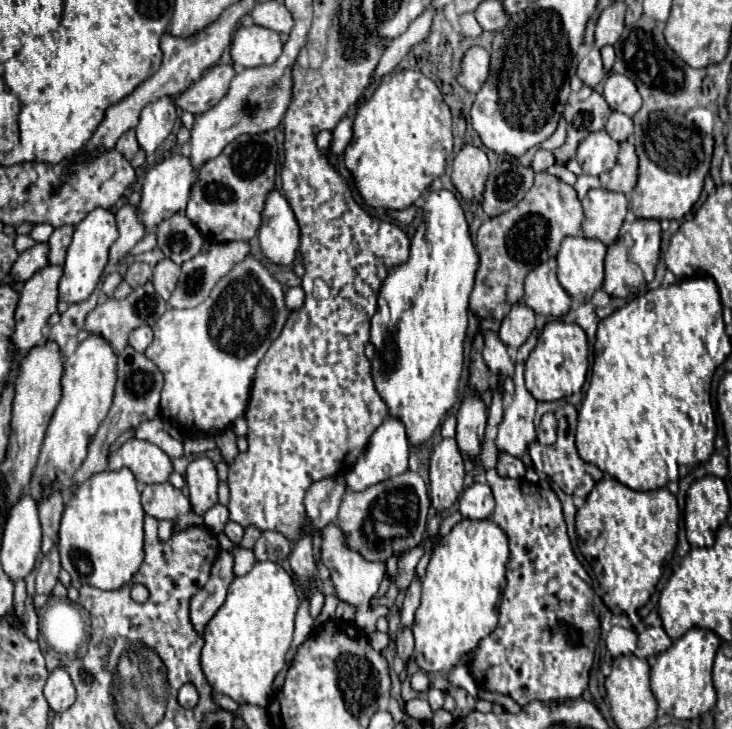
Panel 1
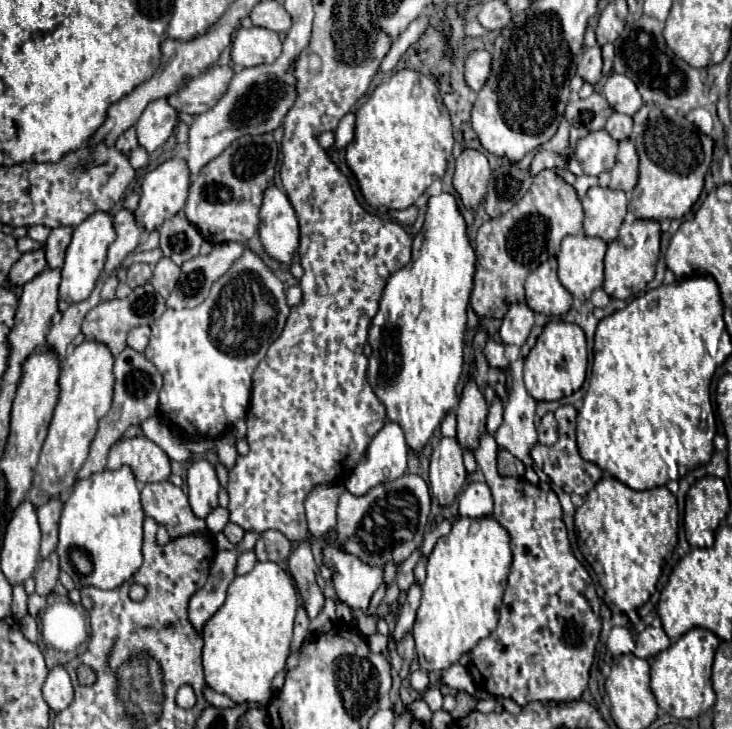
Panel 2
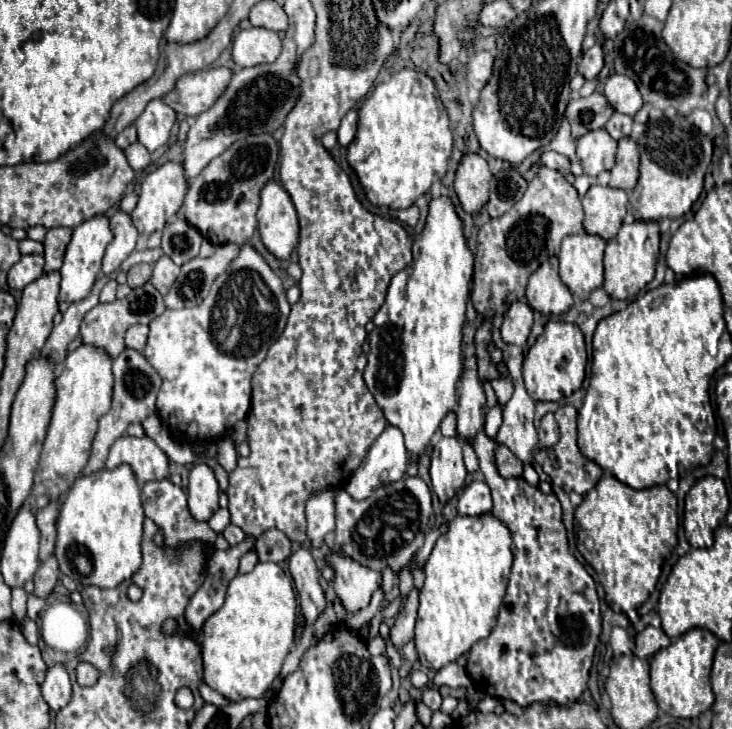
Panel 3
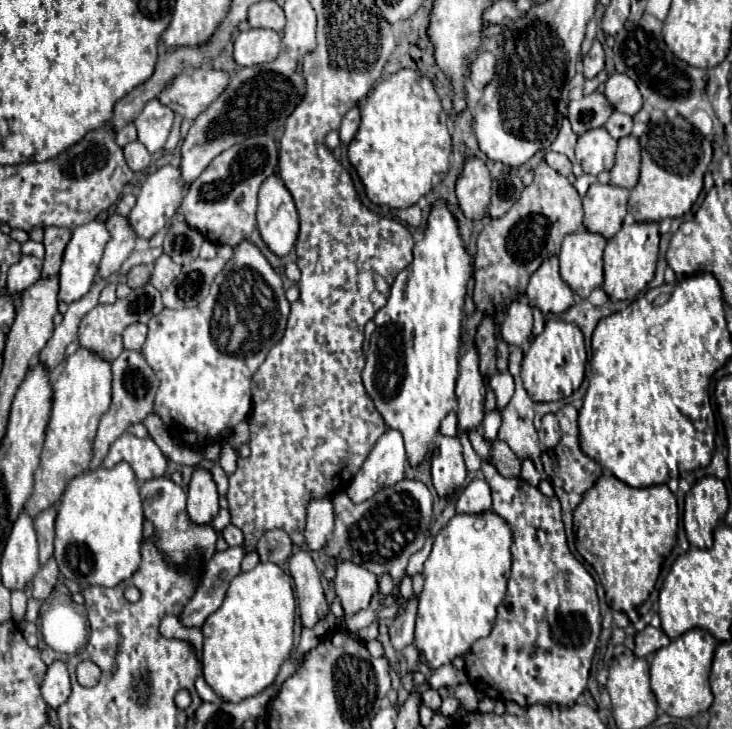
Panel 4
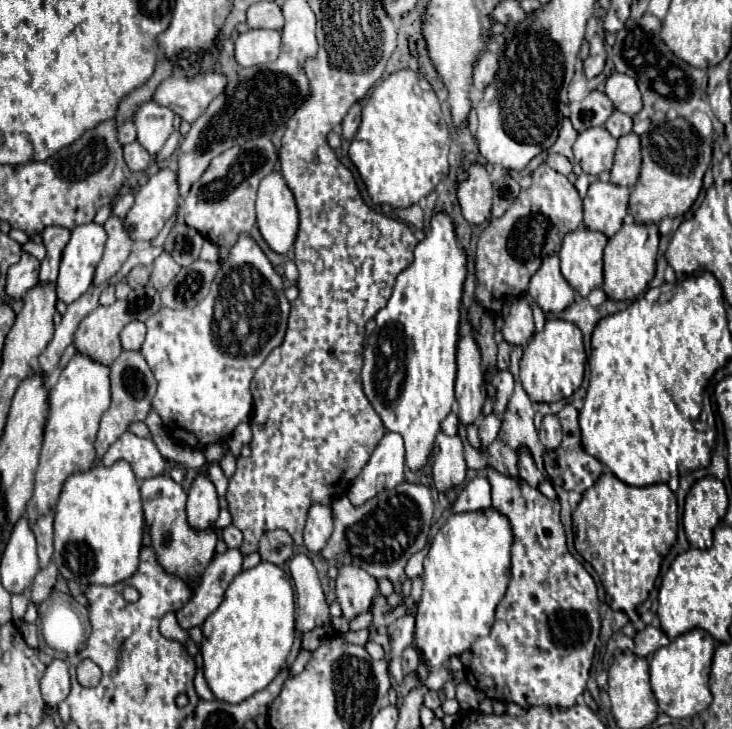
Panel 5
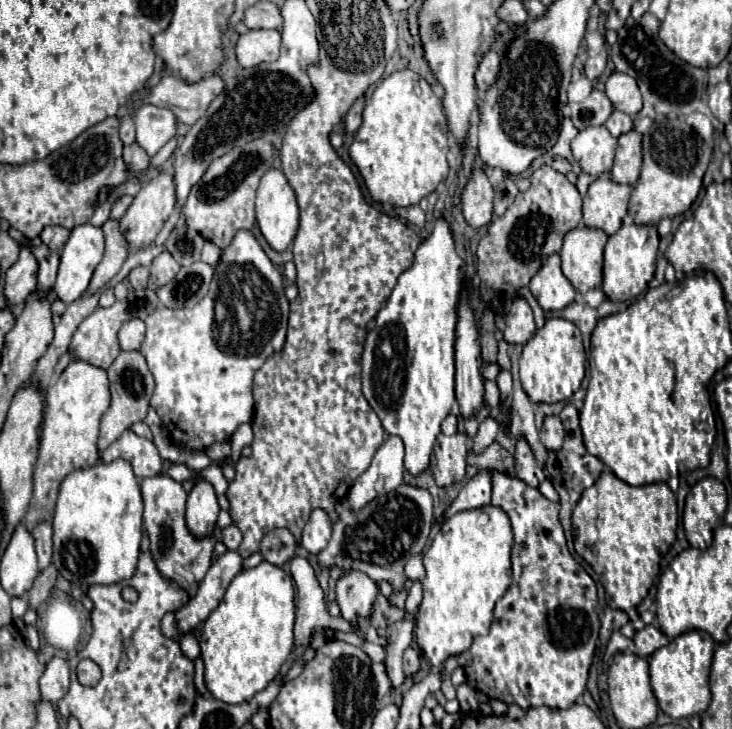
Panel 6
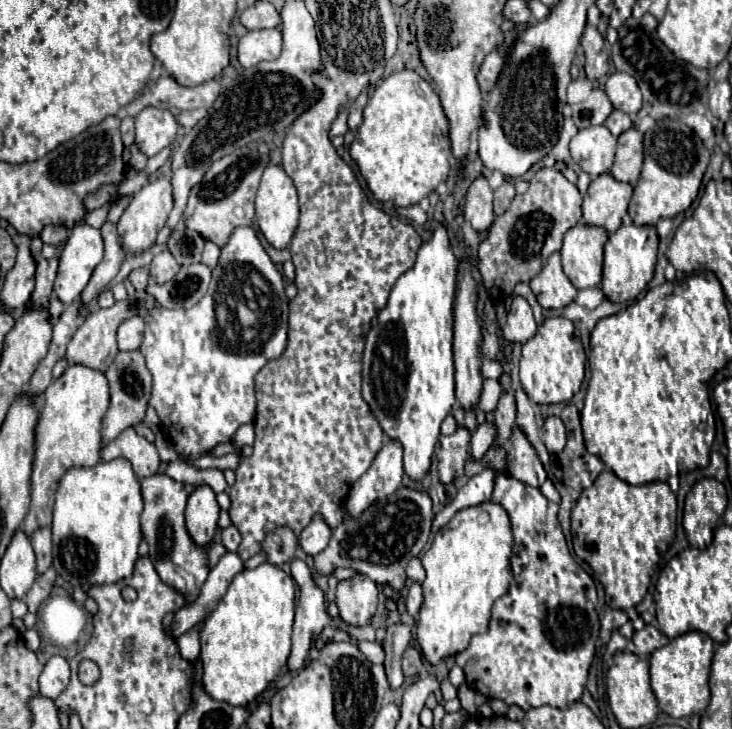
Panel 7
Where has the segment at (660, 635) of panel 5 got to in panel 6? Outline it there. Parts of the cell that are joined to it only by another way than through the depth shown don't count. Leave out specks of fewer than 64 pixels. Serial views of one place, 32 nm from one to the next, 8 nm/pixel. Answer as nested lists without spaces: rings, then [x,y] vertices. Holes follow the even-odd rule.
[[[652,624],[650,626],[646,626],[646,628],[642,628],[642,630],[638,630],[636,634],[634,634],[634,646],[636,646],[636,654],[638,656],[642,656],[642,658],[648,658],[654,650],[658,650],[658,648],[662,648],[662,646],[666,646],[670,640],[658,630],[658,628],[654,628]]]

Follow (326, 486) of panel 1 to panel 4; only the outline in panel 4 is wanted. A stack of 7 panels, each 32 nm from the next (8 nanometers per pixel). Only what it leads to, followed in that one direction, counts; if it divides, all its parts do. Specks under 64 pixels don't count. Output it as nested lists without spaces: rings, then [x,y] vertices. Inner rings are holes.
[[[330,498],[324,500],[312,500],[308,504],[308,524],[304,530],[304,538],[310,550],[320,550],[326,546],[328,536],[334,528],[334,516],[332,516],[332,502]]]

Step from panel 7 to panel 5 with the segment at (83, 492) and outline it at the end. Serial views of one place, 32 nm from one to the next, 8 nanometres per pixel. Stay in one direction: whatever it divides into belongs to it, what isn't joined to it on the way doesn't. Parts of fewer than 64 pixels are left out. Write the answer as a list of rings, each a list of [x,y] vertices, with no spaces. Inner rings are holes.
[[[118,460],[112,466],[96,464],[86,472],[74,472],[66,478],[58,504],[54,508],[54,564],[66,580],[74,580],[84,588],[92,584],[118,584],[128,580],[140,562],[142,548],[142,500],[140,484],[132,472],[132,466],[126,460]]]

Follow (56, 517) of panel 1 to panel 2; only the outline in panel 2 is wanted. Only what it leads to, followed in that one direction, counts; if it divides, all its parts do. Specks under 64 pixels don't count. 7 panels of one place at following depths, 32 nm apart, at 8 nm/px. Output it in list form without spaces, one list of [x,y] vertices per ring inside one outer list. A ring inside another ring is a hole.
[[[52,498],[48,504],[38,508],[38,524],[40,524],[40,530],[42,530],[42,546],[40,546],[42,558],[46,558],[56,548],[60,508],[62,508],[60,498]]]

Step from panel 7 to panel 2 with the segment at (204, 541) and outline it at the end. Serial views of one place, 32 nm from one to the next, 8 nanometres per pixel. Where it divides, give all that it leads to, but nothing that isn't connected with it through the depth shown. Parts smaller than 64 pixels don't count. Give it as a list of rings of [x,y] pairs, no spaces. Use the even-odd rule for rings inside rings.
[[[196,460],[188,468],[188,502],[198,518],[206,518],[218,506],[218,478],[206,460]]]

